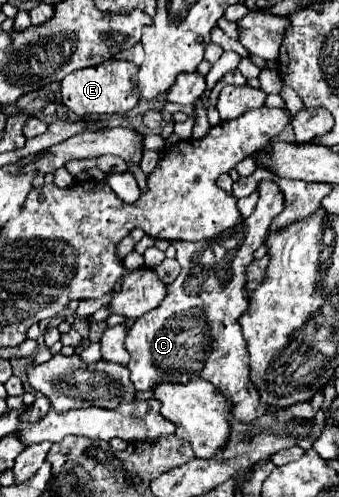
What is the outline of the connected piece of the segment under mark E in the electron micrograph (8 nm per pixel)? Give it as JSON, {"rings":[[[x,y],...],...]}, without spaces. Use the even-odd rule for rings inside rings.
{"rings":[[[109,59],[107,63],[99,63],[93,67],[85,67],[73,71],[61,81],[61,99],[63,103],[81,119],[87,115],[113,115],[131,111],[139,99],[137,91],[133,91],[133,75],[137,73],[137,65],[125,59]]]}

